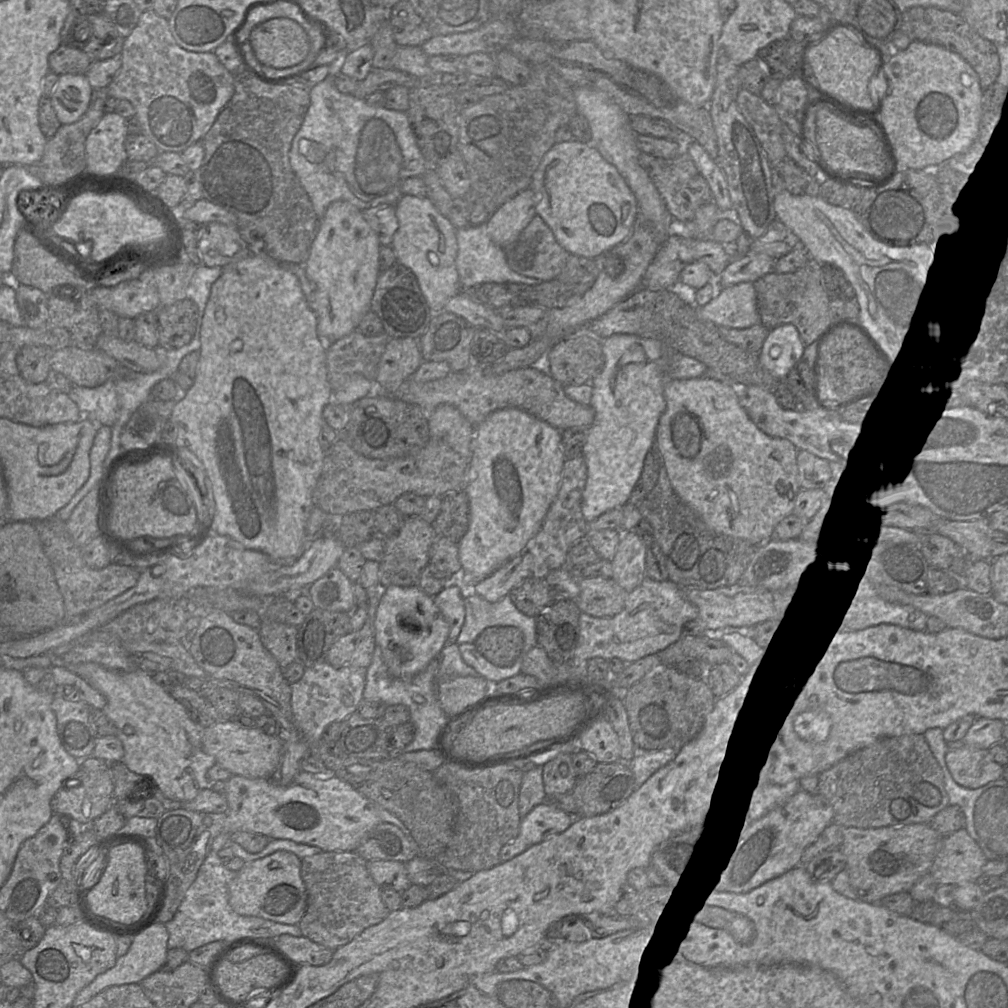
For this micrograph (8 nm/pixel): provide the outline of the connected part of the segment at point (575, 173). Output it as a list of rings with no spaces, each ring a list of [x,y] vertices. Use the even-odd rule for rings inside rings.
[[[571,139],[569,141],[554,143],[554,145],[544,154],[539,166],[533,174],[532,181],[529,188],[531,188],[538,196],[538,203],[536,206],[536,214],[538,214],[545,223],[552,230],[557,242],[570,254],[583,256],[587,258],[596,258],[601,254],[608,252],[615,246],[625,242],[632,234],[635,220],[638,214],[638,204],[634,193],[631,191],[625,180],[619,174],[614,165],[607,162],[599,151],[590,144]]]

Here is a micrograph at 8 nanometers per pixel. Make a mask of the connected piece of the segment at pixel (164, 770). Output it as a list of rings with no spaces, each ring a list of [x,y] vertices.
[[[94,662],[79,663],[67,668],[106,697],[107,703],[102,711],[117,728],[117,737],[124,748],[121,761],[134,773],[152,778],[158,786],[159,795],[166,802],[182,804],[191,801],[202,789],[210,785],[206,773],[216,760],[203,750],[203,729],[191,719],[188,710],[172,697],[169,690],[154,681],[151,673],[140,668],[117,671]]]

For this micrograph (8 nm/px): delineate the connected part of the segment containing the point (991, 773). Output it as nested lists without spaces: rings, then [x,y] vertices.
[[[963,745],[960,749],[949,750],[945,760],[954,781],[968,789],[1003,778],[1004,766],[993,759],[989,749]]]

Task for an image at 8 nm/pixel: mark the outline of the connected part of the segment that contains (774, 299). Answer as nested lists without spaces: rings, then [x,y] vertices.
[[[810,259],[809,262],[805,266],[803,266],[802,268],[798,269],[797,271],[795,271],[793,273],[780,274],[780,273],[776,273],[776,272],[772,271],[764,276],[762,276],[761,278],[759,278],[758,280],[756,280],[753,283],[753,286],[756,291],[756,296],[757,296],[757,308],[758,308],[758,313],[760,316],[760,322],[768,330],[774,329],[783,324],[791,324],[798,330],[799,336],[800,336],[802,342],[804,343],[804,345],[807,346],[807,345],[814,343],[815,341],[817,341],[818,344],[821,344],[823,338],[840,322],[838,319],[834,320],[834,321],[831,320],[831,315],[829,313],[830,297],[823,285],[823,271],[822,271],[823,265],[830,265],[830,264],[821,264],[821,263],[816,262],[813,259]]]

